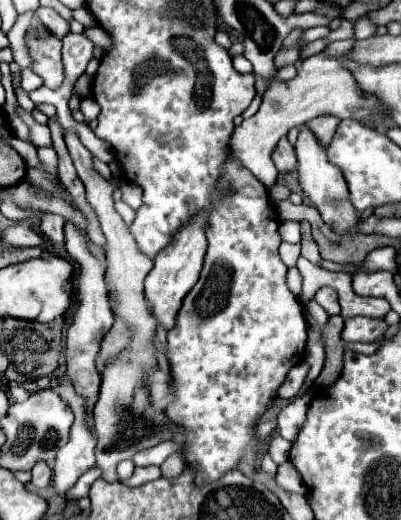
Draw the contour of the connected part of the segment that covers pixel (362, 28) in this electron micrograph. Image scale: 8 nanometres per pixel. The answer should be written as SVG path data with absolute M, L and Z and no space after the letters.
M366 16L358 18L358 20L354 22L354 26L356 26L356 34L354 34L356 40L360 40L360 38L368 38L368 36L372 36L374 30L376 30L376 26L374 26L372 22L366 20Z

